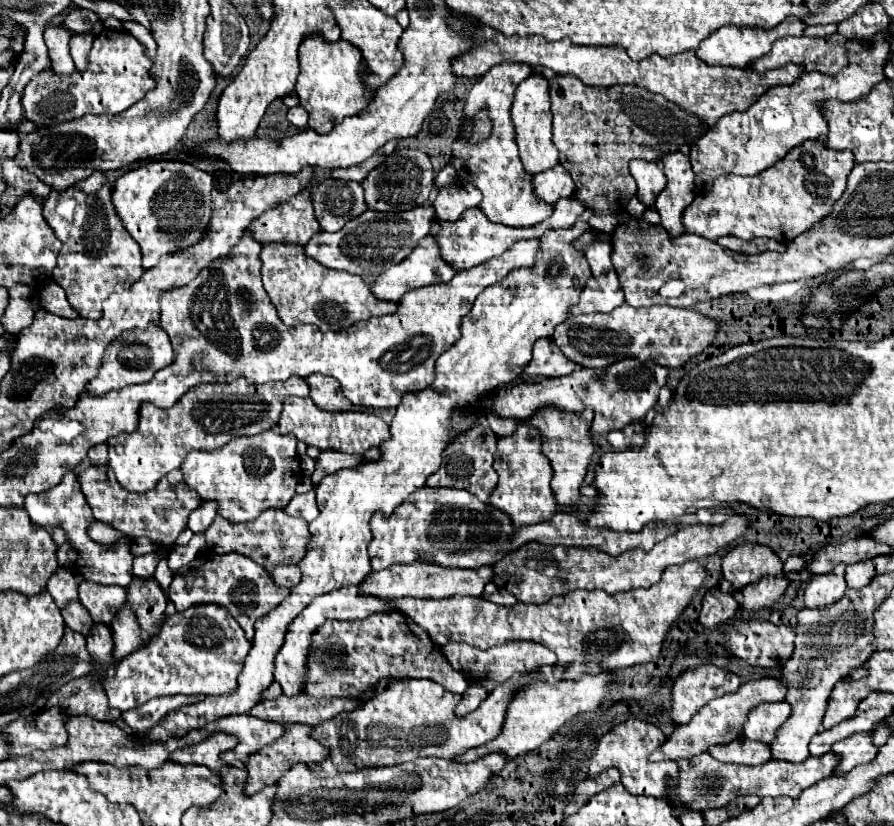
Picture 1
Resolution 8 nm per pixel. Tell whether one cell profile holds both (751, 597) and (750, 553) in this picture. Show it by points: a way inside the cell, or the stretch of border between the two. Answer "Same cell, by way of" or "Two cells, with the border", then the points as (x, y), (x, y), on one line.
Two cells, with the border (741, 591), (741, 589), (744, 589), (744, 586), (753, 584), (754, 582), (759, 582), (762, 578), (768, 576), (773, 576), (776, 578), (785, 577)

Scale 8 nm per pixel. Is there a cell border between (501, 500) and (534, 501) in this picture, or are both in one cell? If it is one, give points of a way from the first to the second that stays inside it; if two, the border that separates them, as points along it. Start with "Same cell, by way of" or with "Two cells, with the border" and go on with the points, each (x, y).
Same cell, by way of (518, 497)

